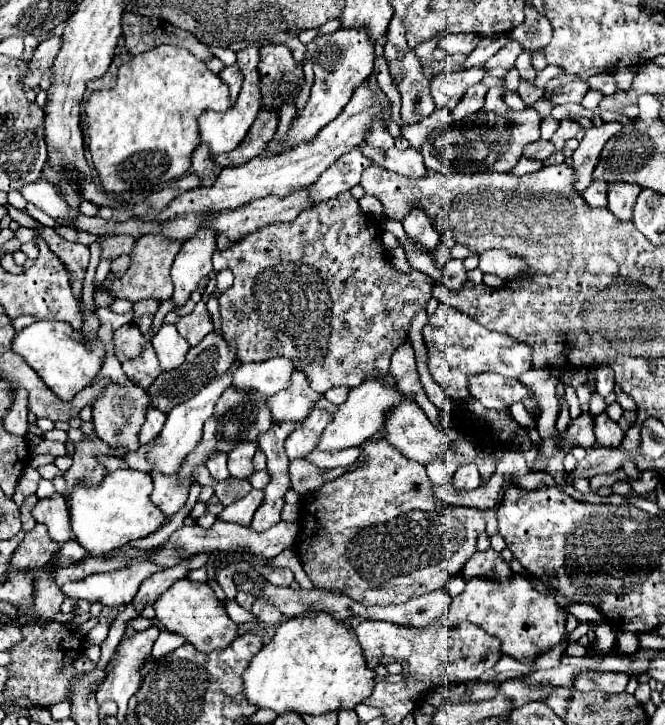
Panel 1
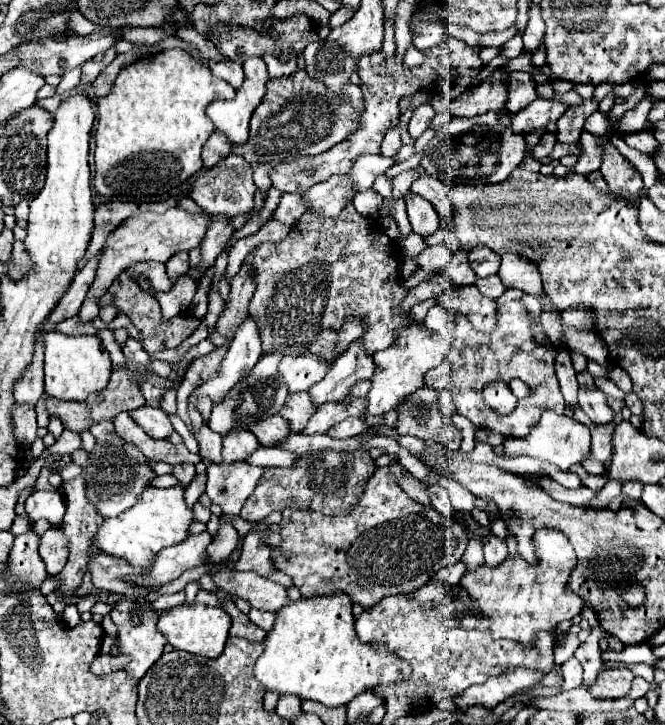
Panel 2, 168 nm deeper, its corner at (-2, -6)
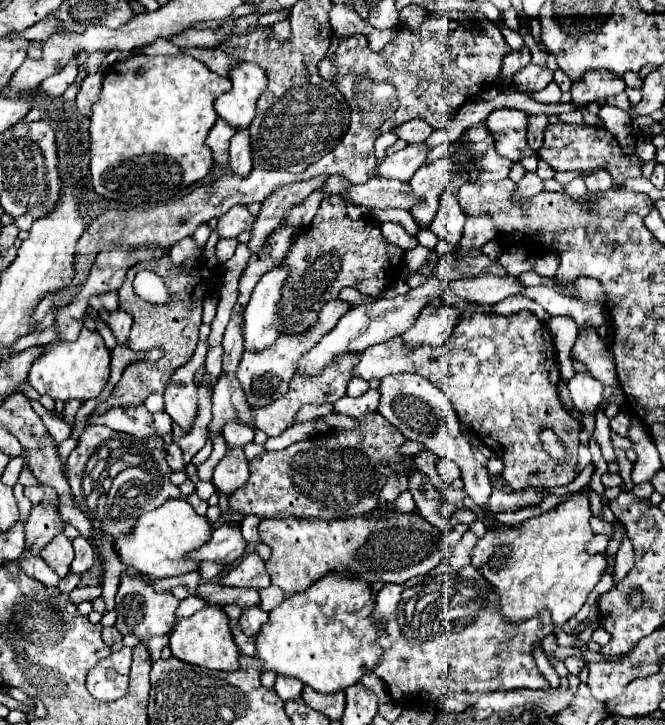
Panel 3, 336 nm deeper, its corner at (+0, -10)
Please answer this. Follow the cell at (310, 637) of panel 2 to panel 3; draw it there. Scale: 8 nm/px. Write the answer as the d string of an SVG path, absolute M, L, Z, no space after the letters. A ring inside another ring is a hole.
M336 574L320 578L316 584L312 584L312 588L286 598L270 612L270 620L256 636L256 658L262 662L262 672L272 670L276 676L296 678L320 694L342 692L352 684L358 684L364 674L374 670L382 656L382 648L376 642L380 628L370 620L372 608L374 596L368 584L360 584L360 580L352 578L340 578Z

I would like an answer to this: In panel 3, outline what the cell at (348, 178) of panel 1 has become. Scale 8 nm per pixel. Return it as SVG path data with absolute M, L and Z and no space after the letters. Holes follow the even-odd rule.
M408 144L404 150L386 156L382 162L376 164L374 172L376 178L394 178L394 180L404 180L408 182L416 168L424 164L428 148L424 144Z

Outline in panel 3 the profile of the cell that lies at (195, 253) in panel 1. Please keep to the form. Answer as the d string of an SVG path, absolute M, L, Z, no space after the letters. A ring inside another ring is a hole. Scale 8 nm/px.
M232 206L224 216L218 218L216 232L220 238L236 238L240 232L250 230L256 216L252 216L244 206Z

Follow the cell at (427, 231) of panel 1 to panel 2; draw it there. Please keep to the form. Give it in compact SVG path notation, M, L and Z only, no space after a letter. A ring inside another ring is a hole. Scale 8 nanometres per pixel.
M408 194L406 198L406 210L408 210L408 218L412 224L412 230L420 236L430 236L438 230L438 212L434 210L434 206L418 196L418 194Z

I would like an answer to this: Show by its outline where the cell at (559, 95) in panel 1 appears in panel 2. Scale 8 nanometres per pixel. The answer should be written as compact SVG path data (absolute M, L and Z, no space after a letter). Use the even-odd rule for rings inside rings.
M536 100L512 116L512 130L516 134L534 132L538 128L544 128L548 122L558 120L566 110L568 110L568 106L562 102Z

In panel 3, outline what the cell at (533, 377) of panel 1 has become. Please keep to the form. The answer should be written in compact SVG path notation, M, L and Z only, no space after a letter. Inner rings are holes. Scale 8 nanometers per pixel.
M544 428L544 432L540 432L540 440L544 440L544 450L554 458L554 460L562 460L564 458L564 444L560 444L560 436L556 436L556 432L552 432L552 428Z

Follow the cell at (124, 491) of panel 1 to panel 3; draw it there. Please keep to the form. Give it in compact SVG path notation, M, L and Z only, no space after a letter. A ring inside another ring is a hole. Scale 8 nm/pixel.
M172 498L166 500L156 510L144 512L134 528L114 538L114 548L122 560L124 566L134 566L138 572L150 576L150 578L168 578L168 576L180 576L192 570L198 570L198 562L184 560L182 556L194 548L200 548L210 538L210 522L204 516L198 516L192 506L184 498Z

